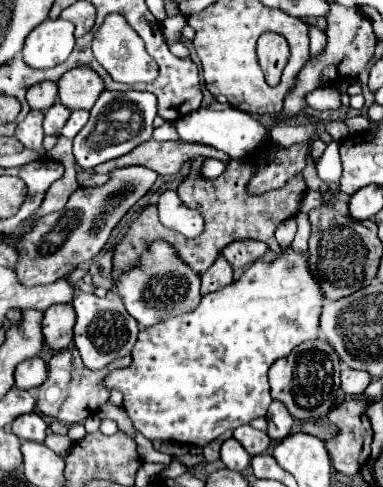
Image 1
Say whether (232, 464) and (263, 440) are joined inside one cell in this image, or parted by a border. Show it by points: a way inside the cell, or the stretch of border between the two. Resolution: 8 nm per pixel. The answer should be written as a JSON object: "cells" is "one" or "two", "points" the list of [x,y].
{"cells":"two","points":[[232,437],[236,438],[239,441],[239,444],[241,444],[241,446],[243,446],[243,448],[252,457]]}

